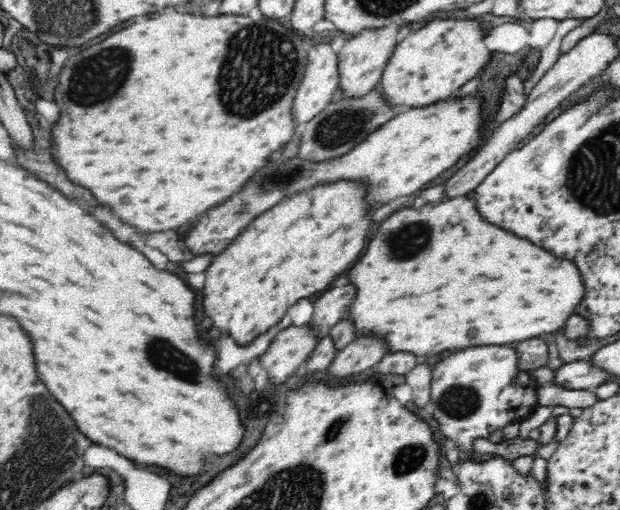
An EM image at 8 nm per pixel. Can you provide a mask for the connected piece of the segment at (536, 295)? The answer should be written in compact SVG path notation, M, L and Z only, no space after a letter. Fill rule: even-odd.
M457 197L448 201L440 200L438 204L427 204L419 210L410 209L394 211L388 218L380 221L376 230L372 232L364 254L356 260L356 264L348 270L346 278L348 284L354 288L354 300L347 306L344 318L349 320L354 327L355 338L358 336L372 336L380 338L386 344L388 354L396 352L408 352L414 356L424 356L424 354L438 354L444 350L466 350L472 346L488 346L488 344L511 344L520 342L520 340L537 337L542 332L556 332L564 324L566 316L574 314L574 306L582 298L584 285L580 282L578 270L570 262L562 262L554 256L550 256L546 250L524 242L520 238L514 238L512 234L506 234L486 222L482 222L474 207L474 200L470 198Z

